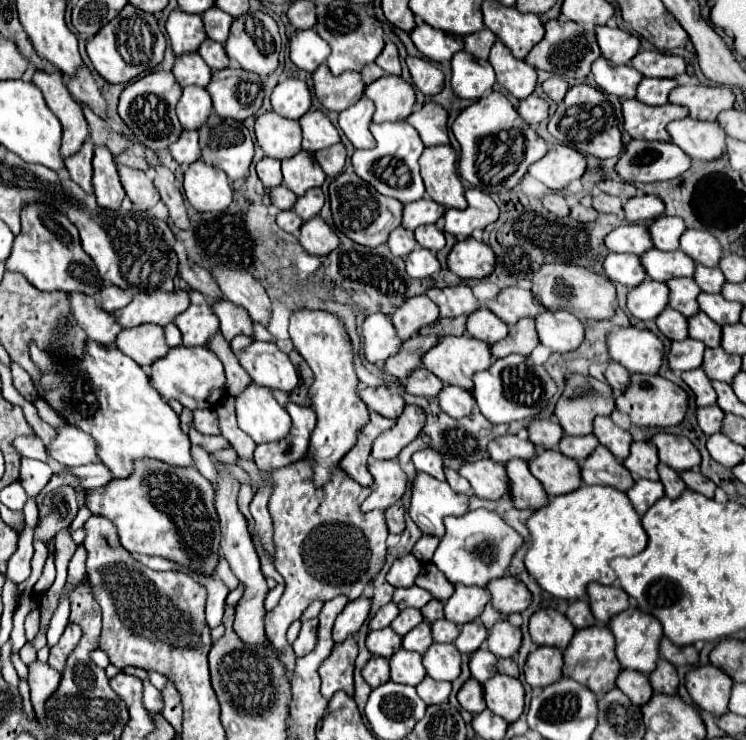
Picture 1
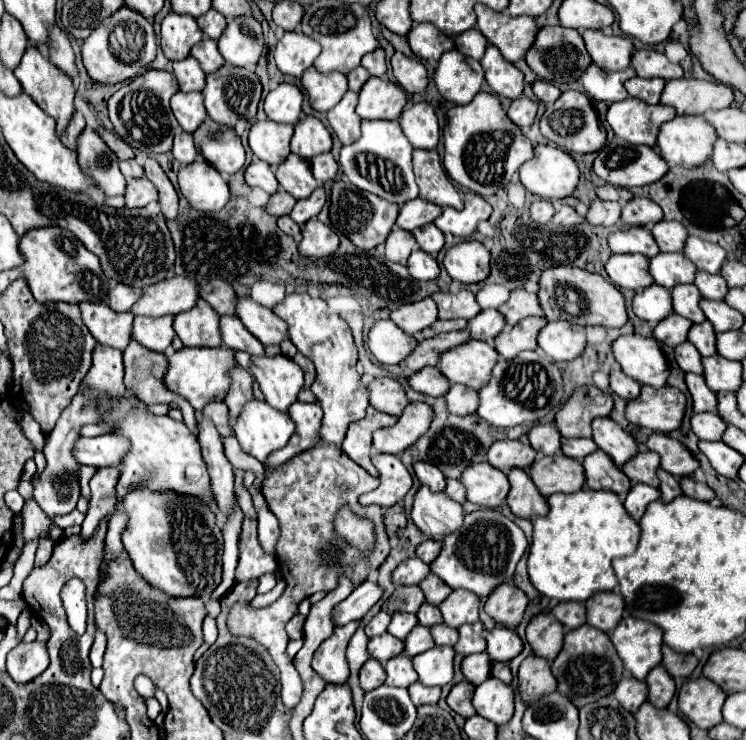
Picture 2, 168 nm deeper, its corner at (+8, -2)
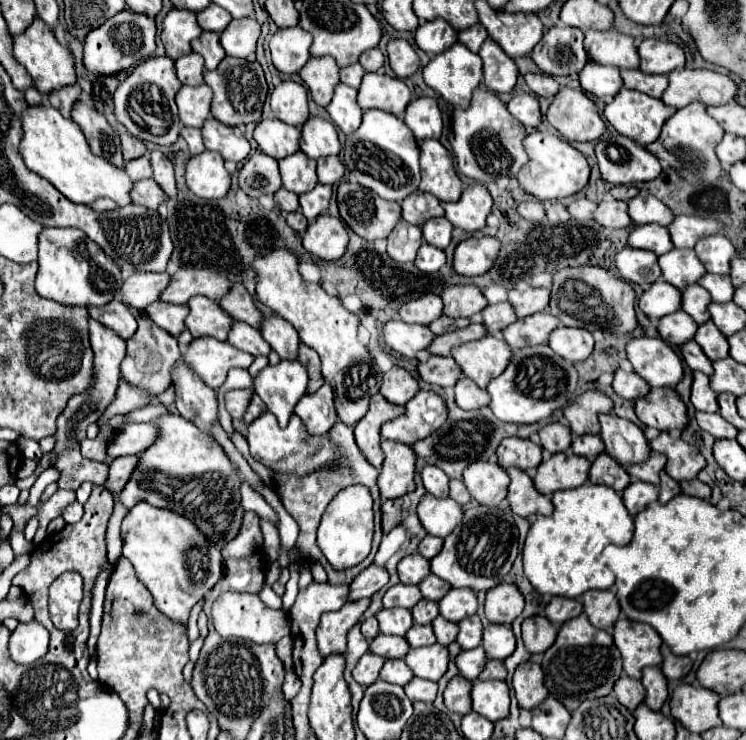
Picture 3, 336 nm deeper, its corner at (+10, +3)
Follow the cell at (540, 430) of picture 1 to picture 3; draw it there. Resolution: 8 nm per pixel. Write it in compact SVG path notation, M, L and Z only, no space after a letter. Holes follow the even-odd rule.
M550 423L546 427L540 429L540 441L542 441L542 447L548 451L548 453L560 453L560 451L566 451L570 447L570 427L562 425L562 423Z

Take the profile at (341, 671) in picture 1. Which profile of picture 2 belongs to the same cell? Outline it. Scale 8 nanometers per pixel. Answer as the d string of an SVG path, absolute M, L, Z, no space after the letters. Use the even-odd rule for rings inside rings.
M350 622L342 628L334 628L334 634L324 640L312 660L312 668L324 678L328 684L344 684L348 680L348 662L346 662L346 648L356 632L358 622Z

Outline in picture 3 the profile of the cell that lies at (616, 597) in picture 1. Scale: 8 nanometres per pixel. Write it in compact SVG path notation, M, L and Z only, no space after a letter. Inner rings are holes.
M612 589L606 591L586 591L582 595L584 613L588 615L590 623L596 629L610 631L620 615L620 605L616 599L616 593Z

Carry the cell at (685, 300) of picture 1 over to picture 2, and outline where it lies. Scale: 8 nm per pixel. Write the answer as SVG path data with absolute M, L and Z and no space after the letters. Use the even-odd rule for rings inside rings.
M678 284L678 286L672 288L672 308L674 308L674 312L692 320L694 324L706 320L704 312L698 306L700 298L702 296L700 296L700 292L694 284Z

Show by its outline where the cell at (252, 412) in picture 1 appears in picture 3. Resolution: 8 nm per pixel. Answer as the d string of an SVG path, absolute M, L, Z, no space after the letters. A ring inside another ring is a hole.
M266 411L252 425L248 425L248 445L250 445L250 455L256 461L264 463L276 473L284 471L284 473L294 473L298 477L318 471L322 467L332 467L332 461L338 459L340 455L340 449L330 441L328 435L310 435L298 415L292 415L288 427L282 429L270 411Z

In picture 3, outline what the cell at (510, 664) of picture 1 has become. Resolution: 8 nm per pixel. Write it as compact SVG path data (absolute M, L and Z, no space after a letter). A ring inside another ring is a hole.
M488 661L478 679L482 679L482 681L486 681L486 679L506 679L504 663L502 661Z

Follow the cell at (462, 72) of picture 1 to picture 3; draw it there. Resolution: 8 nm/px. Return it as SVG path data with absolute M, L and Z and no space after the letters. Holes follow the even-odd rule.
M454 43L452 47L448 47L446 51L442 51L440 55L436 55L424 69L422 69L422 77L424 83L428 87L432 87L444 101L452 103L454 107L462 107L466 109L470 105L472 99L472 91L480 85L482 81L482 59L468 51L468 47L464 47L462 43Z

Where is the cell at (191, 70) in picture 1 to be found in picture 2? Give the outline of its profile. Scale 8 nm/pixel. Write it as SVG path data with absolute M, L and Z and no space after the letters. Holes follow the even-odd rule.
M192 56L174 62L174 70L172 72L174 72L182 92L194 92L194 90L202 90L204 88L206 74L202 72L198 60L194 60Z

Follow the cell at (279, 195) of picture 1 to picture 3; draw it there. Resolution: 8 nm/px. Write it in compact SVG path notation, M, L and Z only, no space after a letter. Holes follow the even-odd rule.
M284 187L276 191L274 199L276 199L278 207L280 207L284 213L292 213L292 211L296 211L296 209L300 207L300 203L298 203L298 195L292 193L292 191L288 191L288 189L284 189Z

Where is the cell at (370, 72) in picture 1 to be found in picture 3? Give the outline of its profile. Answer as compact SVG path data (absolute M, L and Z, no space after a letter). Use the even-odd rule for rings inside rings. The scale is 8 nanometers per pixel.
M354 63L354 65L348 65L348 67L342 67L340 69L340 81L358 89L360 87L360 81L364 77L364 69L360 63Z

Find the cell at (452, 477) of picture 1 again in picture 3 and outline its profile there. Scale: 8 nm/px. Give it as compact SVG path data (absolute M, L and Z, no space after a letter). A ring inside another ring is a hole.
M450 481L450 497L456 501L456 503L460 503L460 505L466 505L466 503L470 503L470 493L468 493L468 489L464 487L464 483L462 481Z

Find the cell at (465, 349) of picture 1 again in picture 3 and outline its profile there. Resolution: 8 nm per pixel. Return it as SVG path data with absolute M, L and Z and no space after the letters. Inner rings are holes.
M486 335L484 339L456 347L456 351L452 351L452 357L468 379L486 389L490 379L498 377L506 369L512 357L512 349L504 339Z

